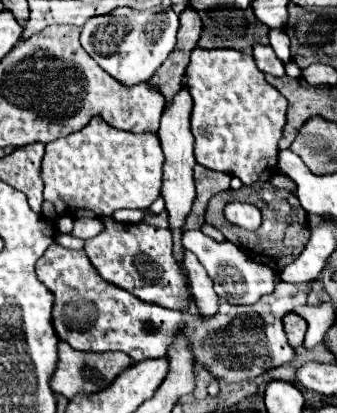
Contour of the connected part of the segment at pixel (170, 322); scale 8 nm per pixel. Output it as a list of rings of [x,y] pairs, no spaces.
[[[52,243],[44,257],[38,259],[36,263],[36,275],[38,279],[56,295],[56,307],[52,311],[54,319],[54,329],[62,341],[68,341],[74,349],[82,351],[124,351],[128,353],[134,361],[142,361],[148,357],[164,357],[168,353],[168,347],[172,347],[172,339],[176,339],[176,331],[184,333],[188,343],[192,343],[192,355],[196,355],[196,365],[206,367],[206,371],[214,379],[222,379],[226,383],[242,383],[248,381],[250,377],[262,375],[274,367],[288,365],[296,359],[296,351],[286,343],[284,327],[282,327],[282,317],[290,313],[292,309],[306,305],[308,297],[308,287],[314,281],[308,283],[284,283],[278,281],[276,291],[272,295],[264,295],[264,299],[256,301],[254,305],[230,305],[224,303],[220,305],[220,311],[208,319],[204,319],[198,313],[188,313],[188,311],[172,311],[166,307],[160,307],[156,303],[144,303],[142,299],[136,299],[132,293],[112,287],[110,283],[104,283],[100,279],[96,267],[92,267],[92,261],[88,259],[86,251],[72,251],[66,249],[58,243]]]

